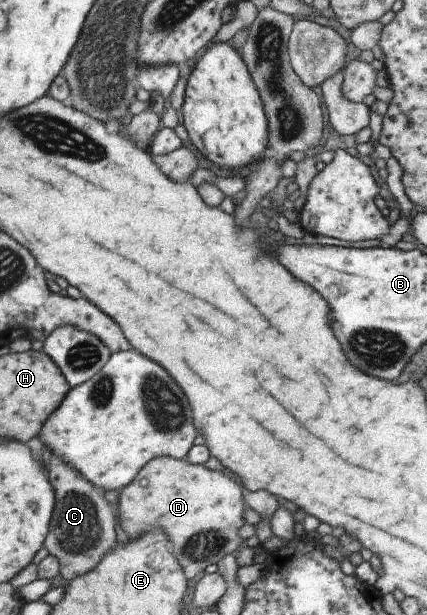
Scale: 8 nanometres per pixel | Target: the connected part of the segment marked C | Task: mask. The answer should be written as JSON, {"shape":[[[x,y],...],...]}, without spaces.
{"shape":[[[55,458],[47,467],[49,485],[53,485],[55,503],[42,547],[59,562],[61,577],[72,580],[91,571],[101,557],[115,545],[115,511],[102,493],[85,481],[70,465]]]}

